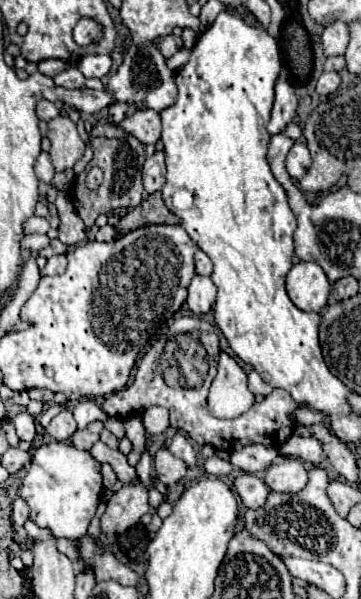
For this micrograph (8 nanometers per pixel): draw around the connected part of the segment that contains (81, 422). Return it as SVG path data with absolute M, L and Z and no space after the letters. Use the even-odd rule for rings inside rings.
M81 401L73 407L73 417L77 421L79 429L85 429L89 423L93 421L107 421L109 417L101 411L101 407L97 407L93 401Z

